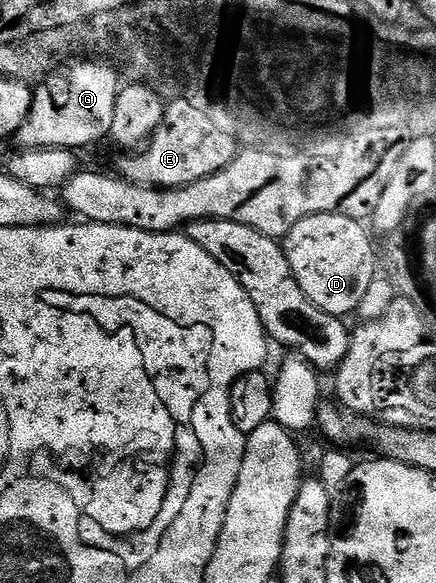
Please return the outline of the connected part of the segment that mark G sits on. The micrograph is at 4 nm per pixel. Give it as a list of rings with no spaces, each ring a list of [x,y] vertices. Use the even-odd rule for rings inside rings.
[[[84,59],[81,63],[72,63],[61,71],[53,70],[43,82],[35,88],[32,97],[32,112],[28,114],[28,120],[22,125],[18,132],[19,146],[27,149],[29,147],[88,147],[96,143],[100,138],[107,136],[112,129],[114,121],[114,105],[116,95],[122,86],[118,78],[115,66],[108,63],[99,63],[96,59]]]

